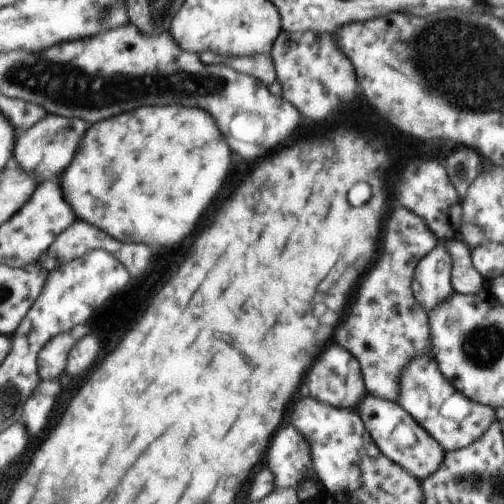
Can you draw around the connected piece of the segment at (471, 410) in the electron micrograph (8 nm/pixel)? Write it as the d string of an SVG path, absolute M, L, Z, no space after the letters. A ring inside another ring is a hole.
M432 354L412 358L400 372L397 403L446 451L470 446L482 438L494 422L498 422L496 409L470 400L444 378Z

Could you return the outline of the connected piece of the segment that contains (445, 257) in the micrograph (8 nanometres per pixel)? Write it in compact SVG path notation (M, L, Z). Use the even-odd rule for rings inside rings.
M440 241L418 264L414 273L412 292L416 302L422 305L426 312L440 306L444 300L448 300L454 293L451 284L452 256L448 254L444 241Z

